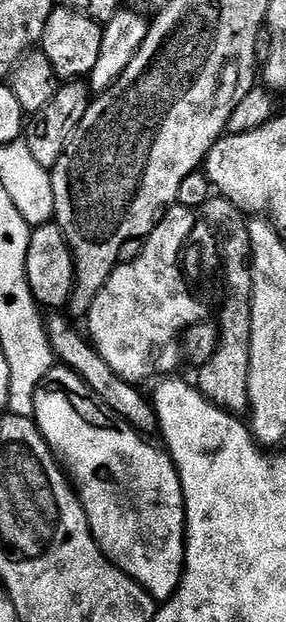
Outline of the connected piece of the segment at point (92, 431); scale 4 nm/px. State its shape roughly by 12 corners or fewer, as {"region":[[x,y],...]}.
{"region":[[61,364],[33,419],[103,554],[165,602],[186,561],[169,453]]}

